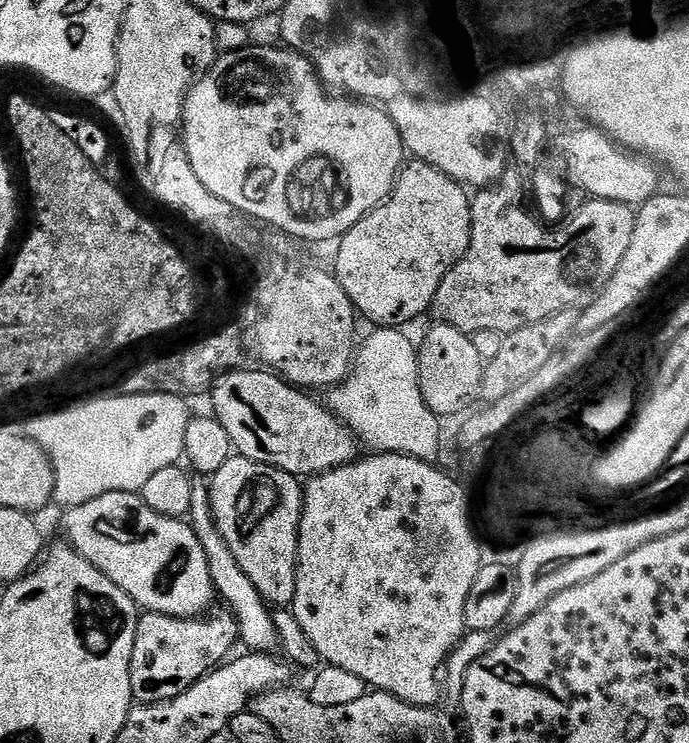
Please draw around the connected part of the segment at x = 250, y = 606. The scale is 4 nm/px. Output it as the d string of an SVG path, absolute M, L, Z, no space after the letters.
M193 483L187 519L191 523L194 534L198 534L198 542L202 542L202 550L206 550L206 566L210 566L210 578L212 585L216 587L216 595L221 601L224 599L223 607L236 617L240 635L239 643L245 644L248 652L275 653L278 645L272 612L269 605L264 603L262 596L258 594L254 584L250 582L250 578L242 574L242 568L238 566L238 562L234 562L234 554L230 554L230 548L226 546L222 534L218 534L218 526L212 517L207 483Z

